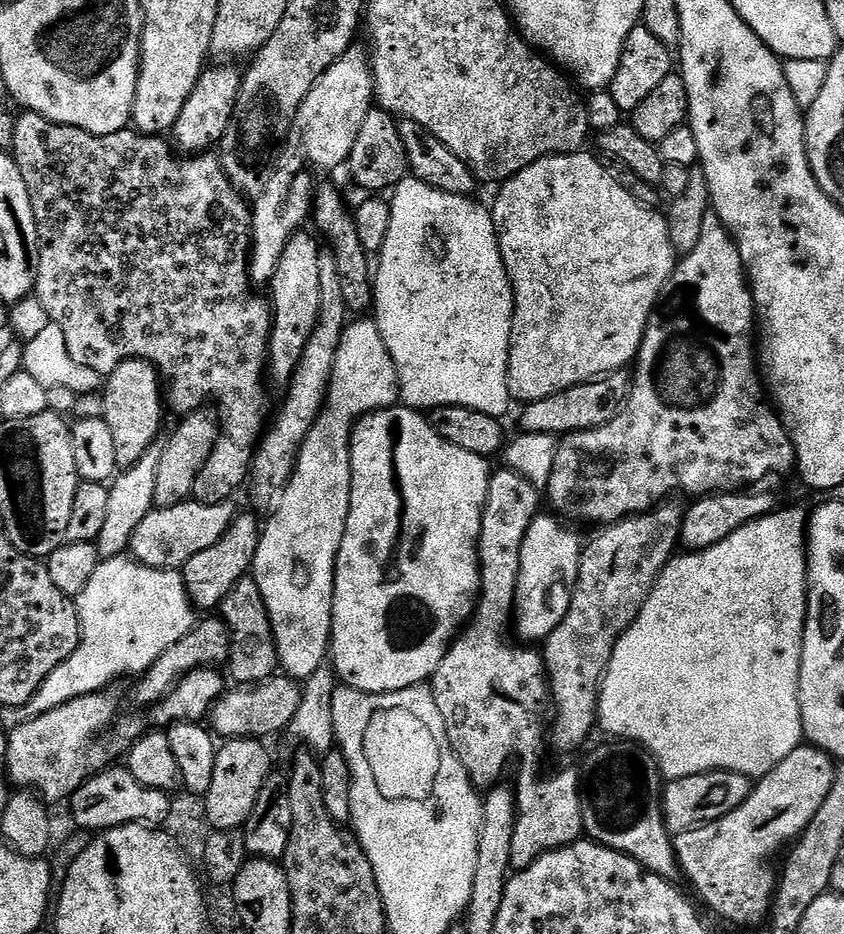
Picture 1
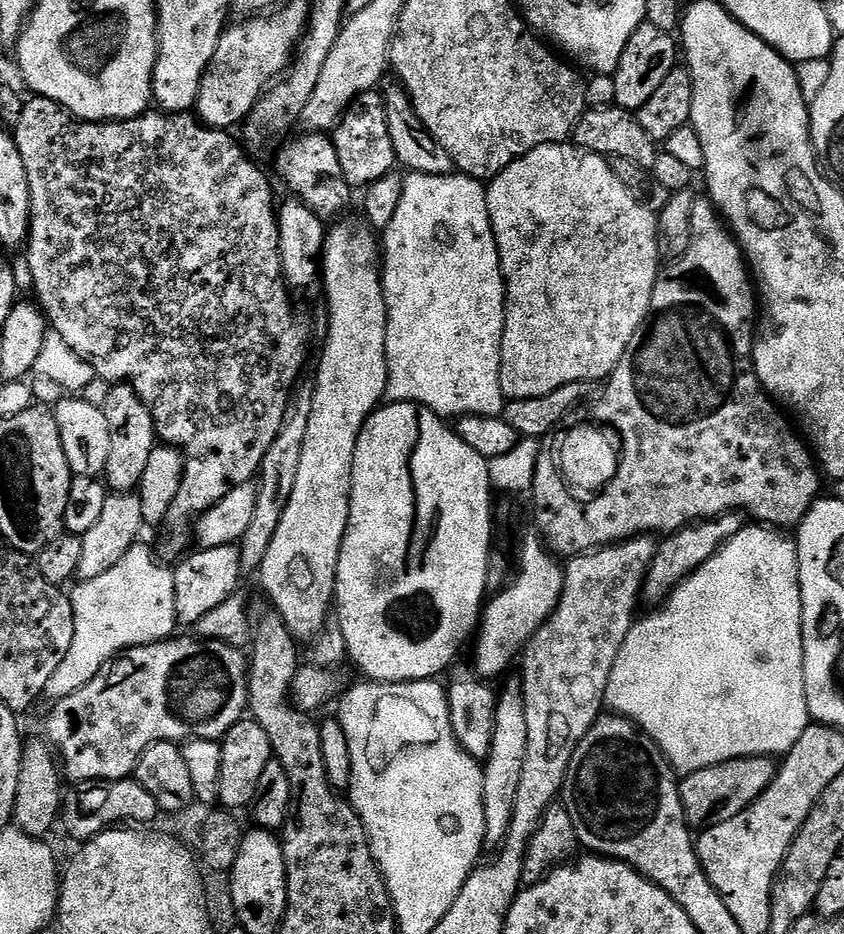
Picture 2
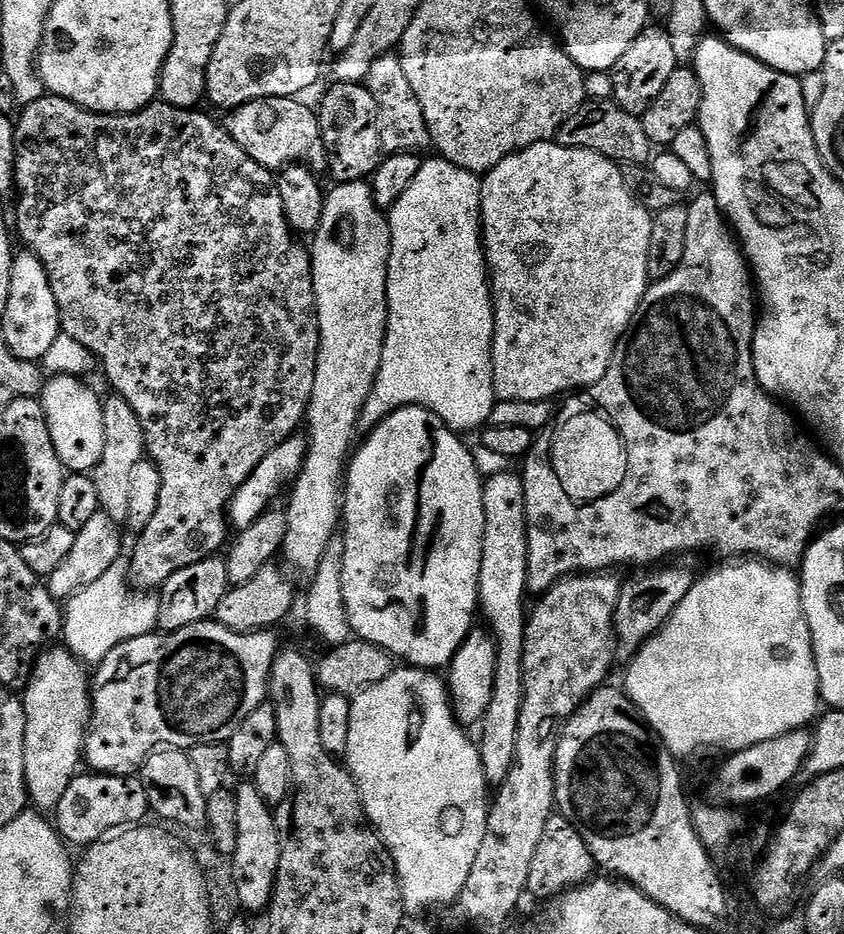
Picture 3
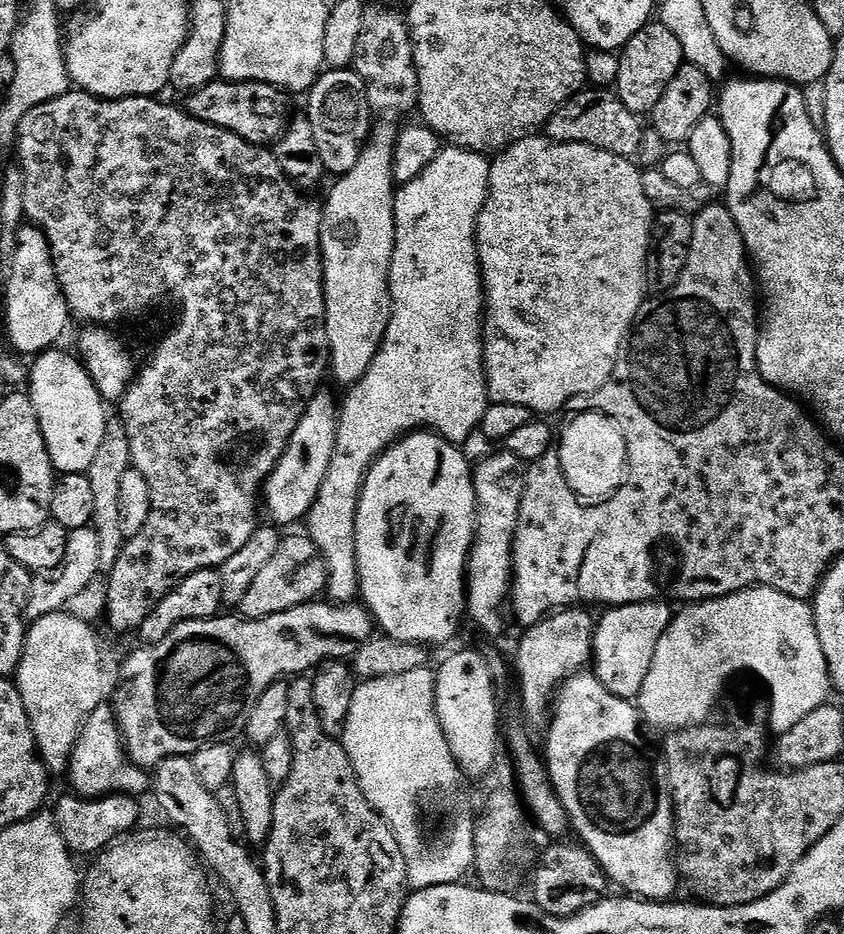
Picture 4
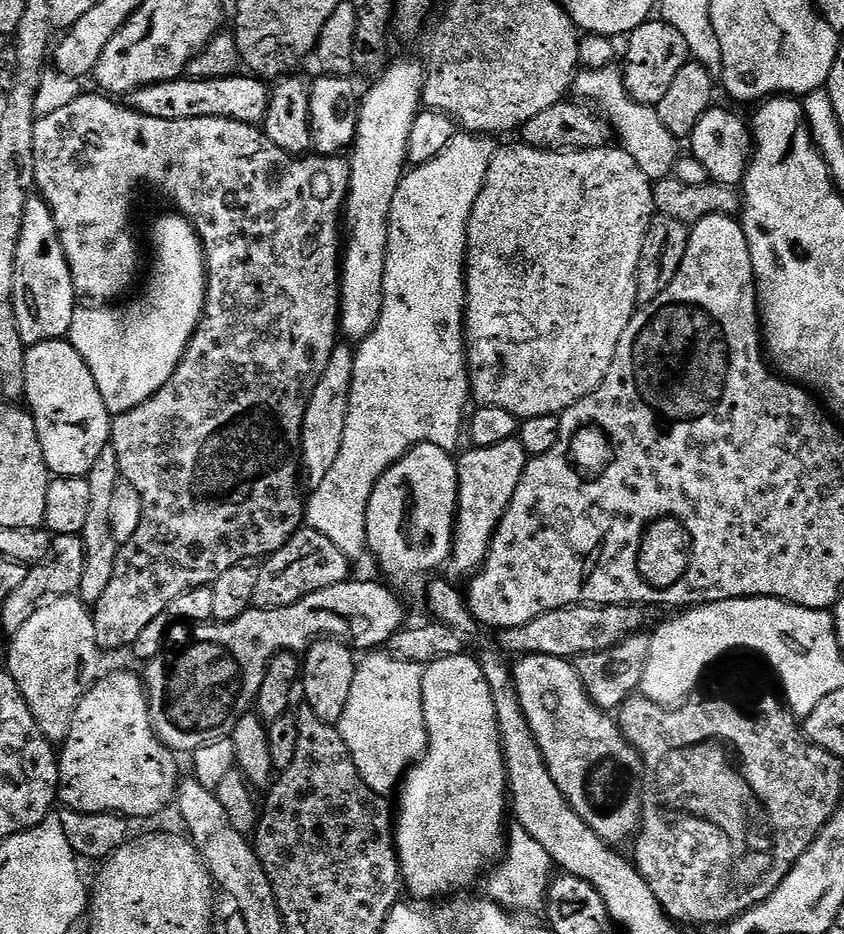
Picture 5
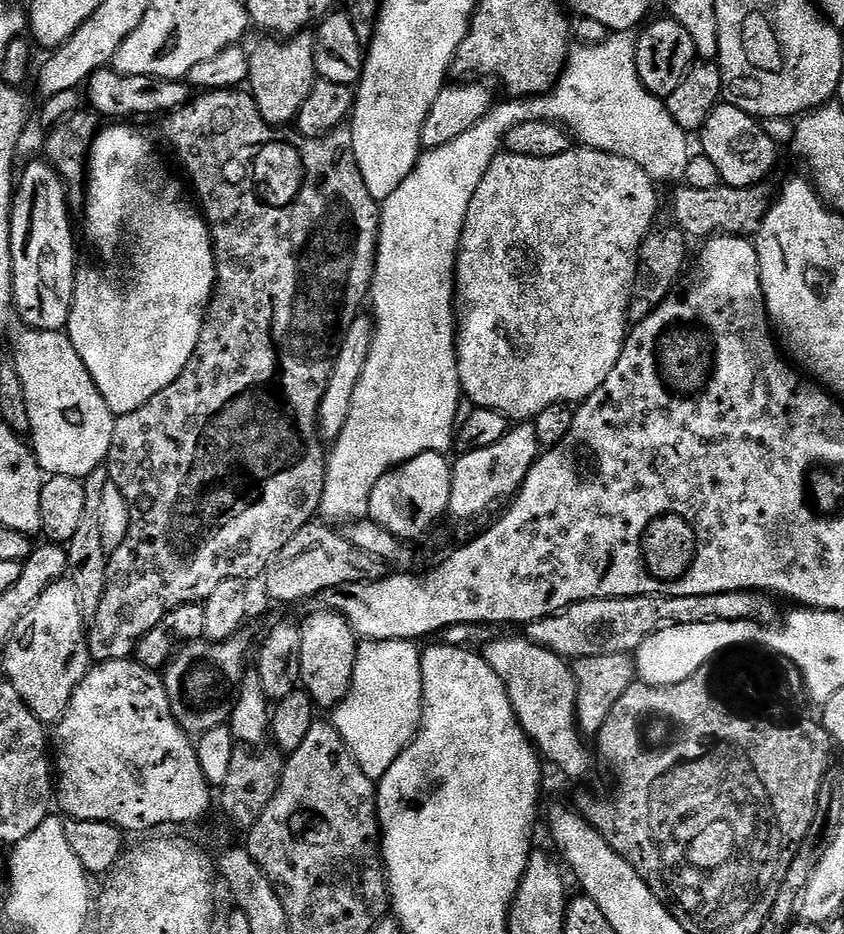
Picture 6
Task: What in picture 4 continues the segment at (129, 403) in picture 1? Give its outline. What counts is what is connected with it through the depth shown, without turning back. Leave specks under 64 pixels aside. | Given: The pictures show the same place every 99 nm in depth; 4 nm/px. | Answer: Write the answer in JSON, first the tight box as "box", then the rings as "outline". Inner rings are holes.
{"box":[86,422,132,570],"outline":[[[119,422],[109,423],[106,430],[106,438],[94,462],[90,462],[86,475],[90,478],[90,490],[94,490],[94,518],[90,527],[95,530],[98,538],[98,554],[100,555],[100,567],[111,570],[114,562],[118,562],[118,554],[124,549],[124,523],[122,522],[122,474],[126,474],[132,468],[130,458],[130,444],[126,438],[126,430]]]}

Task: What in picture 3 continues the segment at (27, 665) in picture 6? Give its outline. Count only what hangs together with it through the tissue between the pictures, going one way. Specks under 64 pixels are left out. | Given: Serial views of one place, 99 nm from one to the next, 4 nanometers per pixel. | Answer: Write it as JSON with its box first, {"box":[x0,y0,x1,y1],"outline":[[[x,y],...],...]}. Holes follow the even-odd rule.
{"box":[22,647,92,814],"outline":[[[49,647],[36,661],[28,686],[23,689],[22,699],[26,710],[24,753],[28,798],[35,811],[52,814],[66,795],[66,786],[70,786],[82,768],[84,740],[88,737],[88,722],[92,719],[89,669],[67,647]]]}

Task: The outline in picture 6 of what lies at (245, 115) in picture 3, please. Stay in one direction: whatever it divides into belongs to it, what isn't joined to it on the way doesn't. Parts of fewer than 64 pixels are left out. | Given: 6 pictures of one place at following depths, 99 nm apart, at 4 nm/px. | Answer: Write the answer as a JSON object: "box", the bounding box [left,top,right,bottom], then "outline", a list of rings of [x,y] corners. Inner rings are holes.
{"box":[86,66,190,122],"outline":[[[109,66],[100,68],[89,78],[86,91],[86,104],[91,111],[95,112],[97,117],[107,119],[112,122],[128,122],[133,118],[131,116],[160,116],[177,112],[183,108],[190,99],[190,89],[184,80],[167,80],[166,78],[154,78],[146,74],[122,74],[116,71],[115,67]]]}

